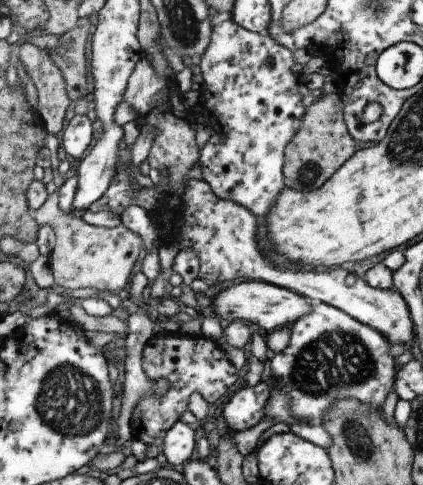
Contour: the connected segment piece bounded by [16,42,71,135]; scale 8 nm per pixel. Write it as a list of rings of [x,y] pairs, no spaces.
[[[19,43],[16,48],[26,73],[38,90],[36,112],[47,133],[56,135],[62,130],[66,110],[71,103],[66,92],[63,73],[56,68],[50,54],[30,43]]]

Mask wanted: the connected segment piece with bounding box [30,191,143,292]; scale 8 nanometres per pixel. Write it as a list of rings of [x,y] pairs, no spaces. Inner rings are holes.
[[[58,191],[52,192],[38,209],[31,210],[30,216],[42,226],[51,226],[56,234],[54,250],[49,257],[54,282],[62,288],[97,288],[98,290],[123,291],[130,276],[137,270],[143,255],[142,238],[120,224],[116,228],[91,226],[83,218],[76,218],[71,212],[62,212]]]

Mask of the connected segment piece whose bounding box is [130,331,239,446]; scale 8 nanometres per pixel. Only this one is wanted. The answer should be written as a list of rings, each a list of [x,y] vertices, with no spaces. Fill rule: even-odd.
[[[168,331],[164,335],[153,335],[150,338],[142,354],[142,368],[150,380],[159,380],[160,384],[168,385],[168,392],[164,396],[148,396],[140,400],[130,416],[134,438],[150,446],[163,445],[168,430],[188,409],[193,392],[198,392],[213,407],[216,400],[222,398],[230,386],[234,386],[239,372],[213,340]]]

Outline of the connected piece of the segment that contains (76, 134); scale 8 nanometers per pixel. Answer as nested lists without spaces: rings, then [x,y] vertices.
[[[76,115],[68,126],[64,128],[62,134],[62,146],[67,154],[75,159],[82,159],[82,154],[86,154],[93,142],[92,122],[87,115]]]

